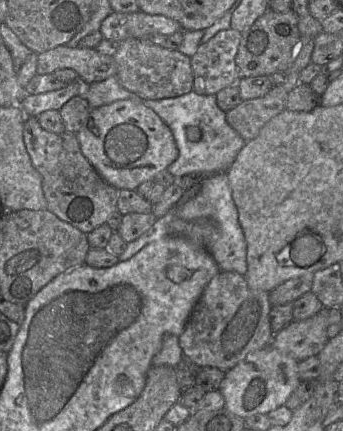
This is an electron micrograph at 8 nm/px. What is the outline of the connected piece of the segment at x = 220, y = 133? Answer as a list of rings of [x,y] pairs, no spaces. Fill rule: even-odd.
[[[192,90],[176,97],[142,100],[158,114],[174,136],[179,155],[166,170],[175,177],[195,172],[207,175],[226,173],[246,144],[227,122],[226,112],[217,105],[215,95],[202,95]],[[190,127],[198,127],[201,130],[201,139],[198,142],[192,142],[187,138],[187,130]]]

